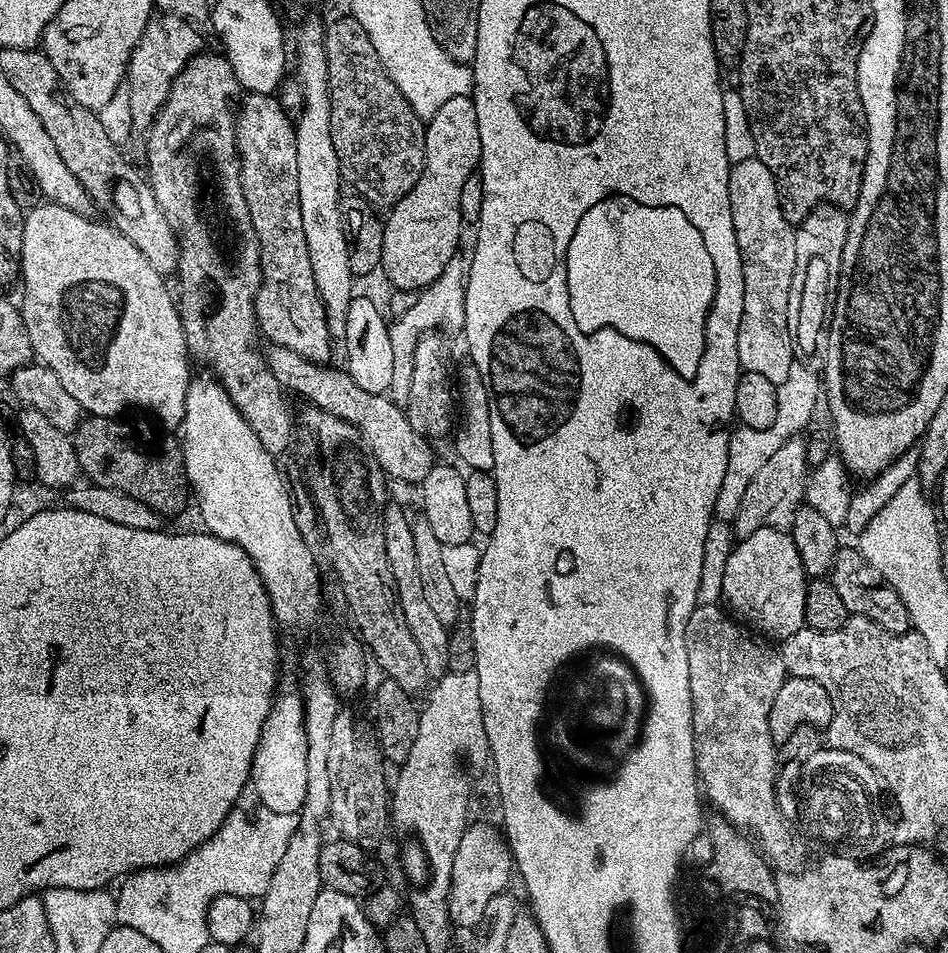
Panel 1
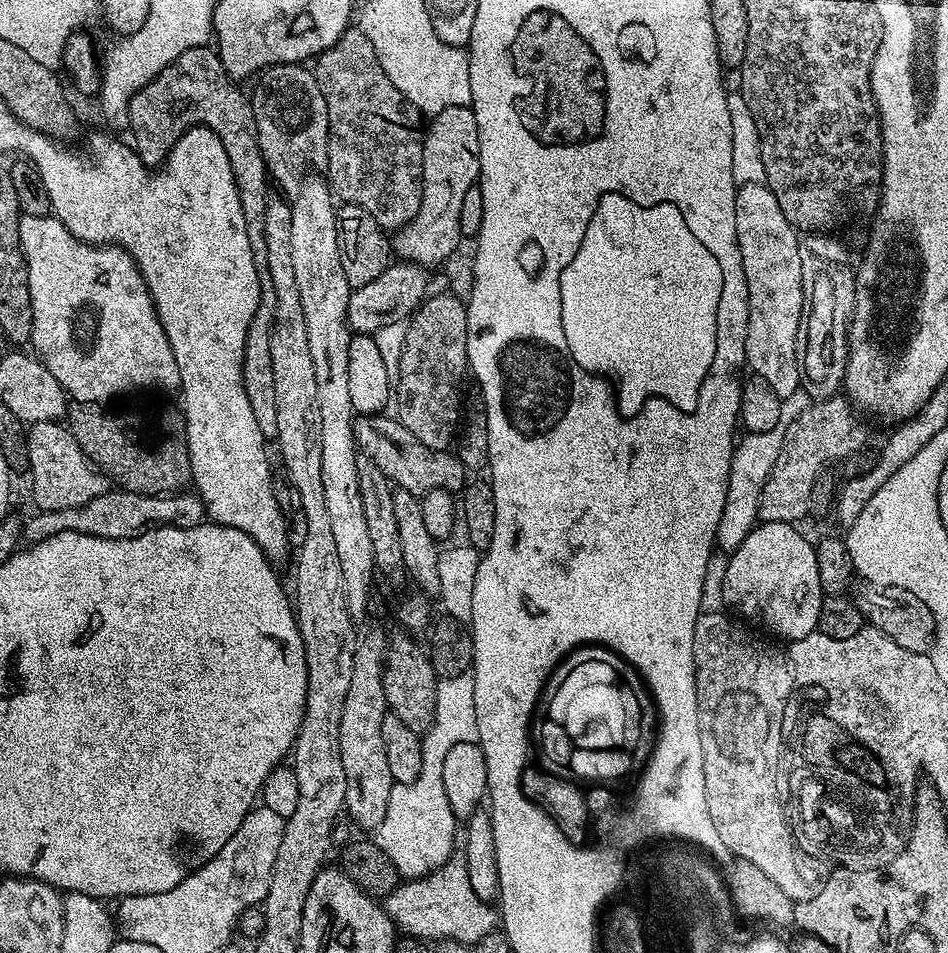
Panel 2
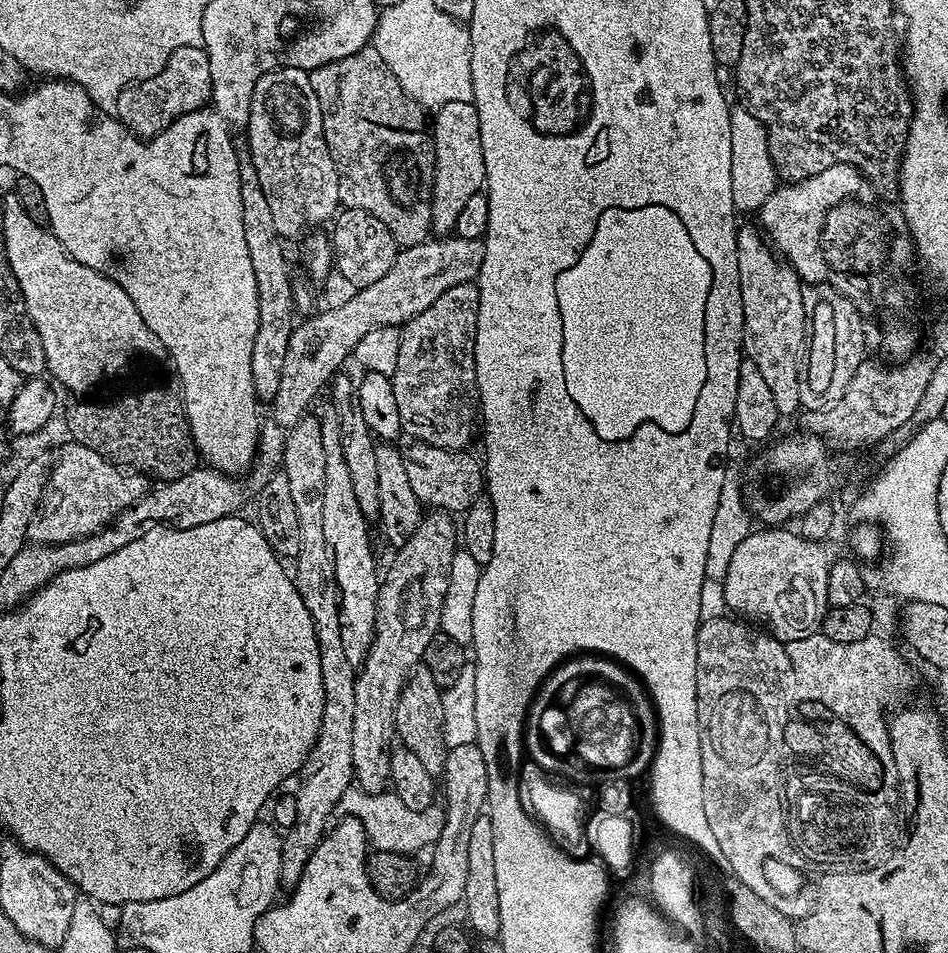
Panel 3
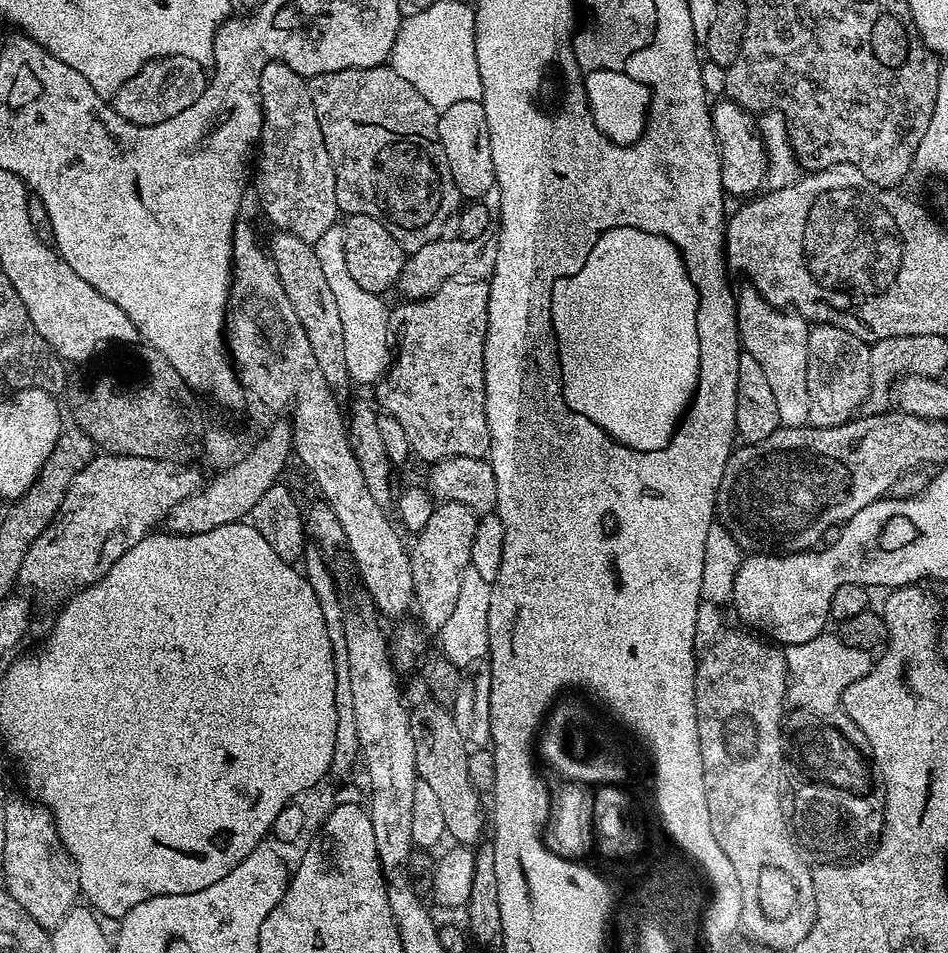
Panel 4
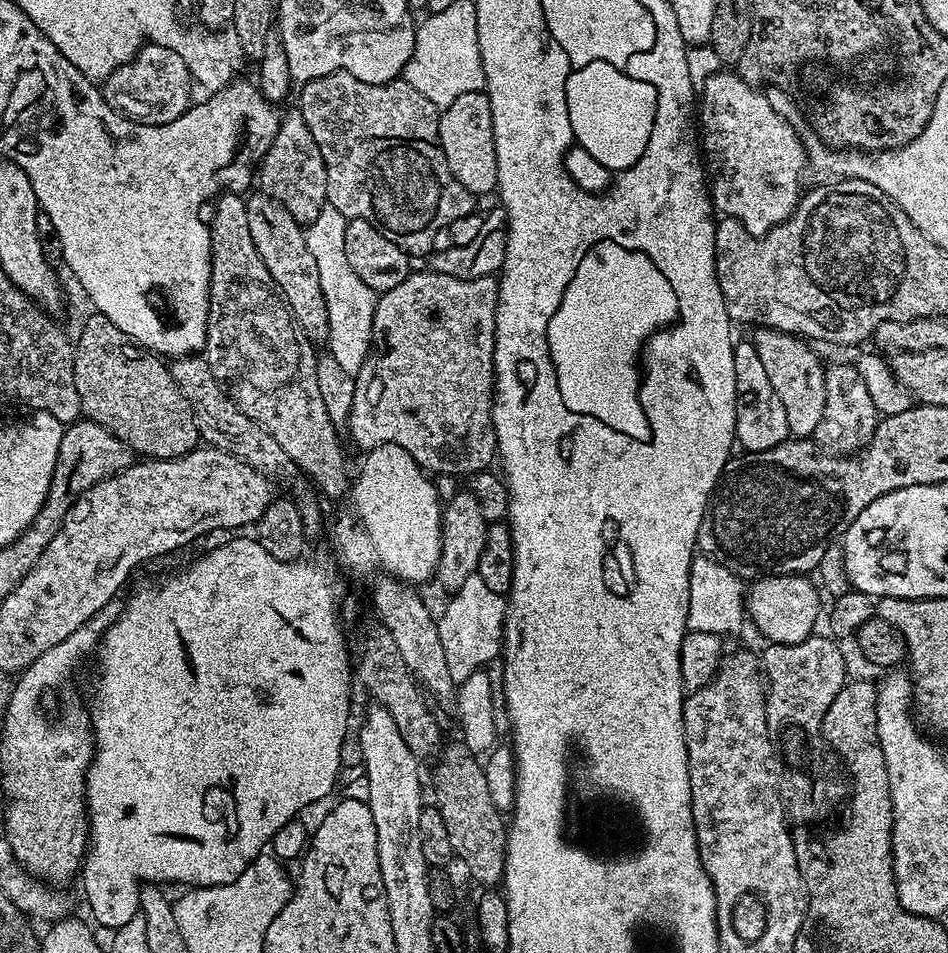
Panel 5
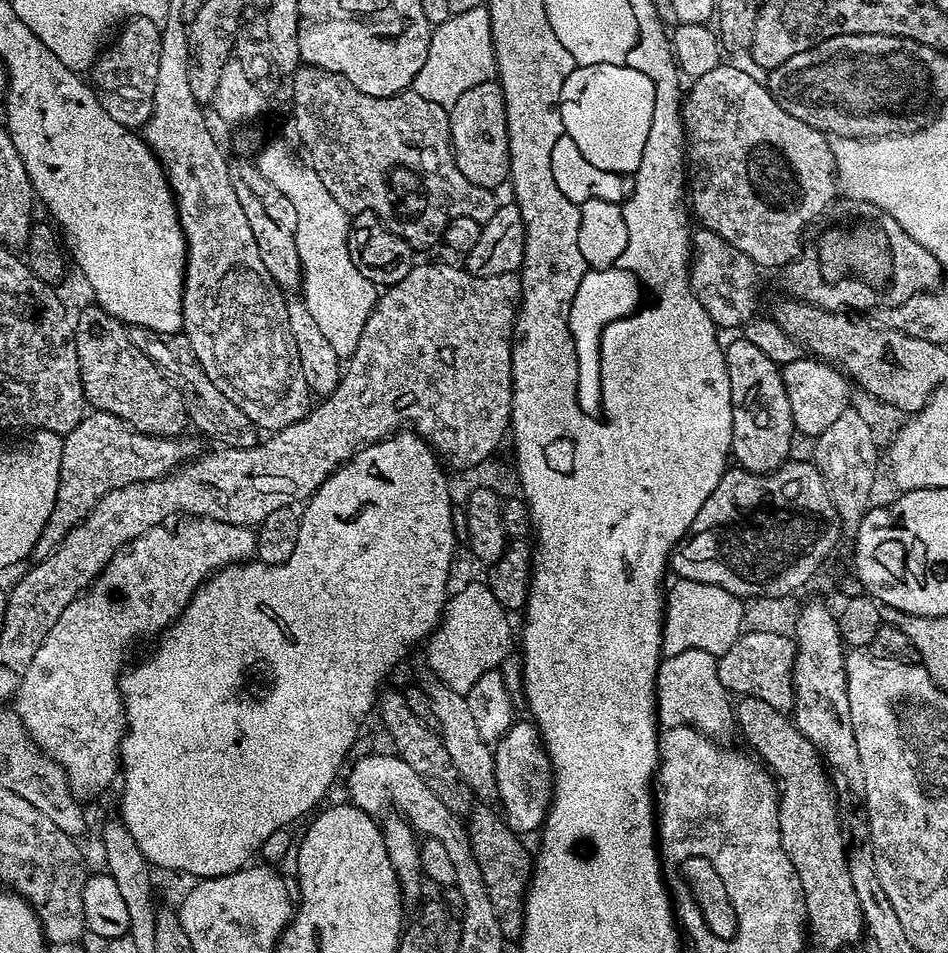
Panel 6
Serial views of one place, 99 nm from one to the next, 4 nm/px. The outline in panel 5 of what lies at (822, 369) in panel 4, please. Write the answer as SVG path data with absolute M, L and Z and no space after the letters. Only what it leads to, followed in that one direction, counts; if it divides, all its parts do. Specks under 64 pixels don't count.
M851 363L836 364L824 373L826 406L822 410L822 422L816 427L814 439L829 454L856 454L872 437L878 423L874 401L866 390L866 382Z

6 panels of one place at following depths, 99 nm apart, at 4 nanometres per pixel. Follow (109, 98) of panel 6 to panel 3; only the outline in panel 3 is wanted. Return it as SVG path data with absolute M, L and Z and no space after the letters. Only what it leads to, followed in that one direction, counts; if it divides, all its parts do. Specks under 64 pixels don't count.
M182 46L170 54L166 66L154 78L127 84L118 94L115 117L135 136L151 138L166 130L180 116L205 107L212 99L210 58L201 46Z

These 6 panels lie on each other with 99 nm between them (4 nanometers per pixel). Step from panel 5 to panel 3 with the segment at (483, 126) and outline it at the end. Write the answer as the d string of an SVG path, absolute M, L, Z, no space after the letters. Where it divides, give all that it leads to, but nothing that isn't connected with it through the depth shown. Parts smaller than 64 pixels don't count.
M446 102L446 106L435 109L430 131L432 149L436 155L432 183L432 232L448 234L455 229L462 205L486 184L486 162L482 158L482 138L476 105L472 102Z

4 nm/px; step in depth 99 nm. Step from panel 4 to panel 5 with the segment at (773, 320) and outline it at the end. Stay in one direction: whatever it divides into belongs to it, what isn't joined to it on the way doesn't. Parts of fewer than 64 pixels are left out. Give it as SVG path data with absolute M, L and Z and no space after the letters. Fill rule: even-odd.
M757 327L750 343L758 350L758 358L766 369L766 375L774 385L774 391L786 409L786 426L796 438L808 438L822 422L822 410L826 406L825 365L816 361L809 345L803 339L779 332L773 328ZM808 347L808 348L807 348Z

